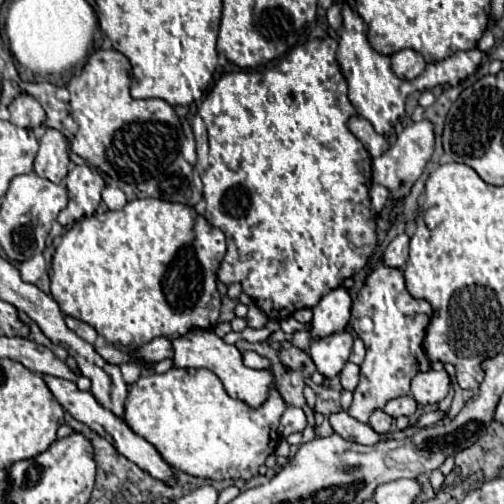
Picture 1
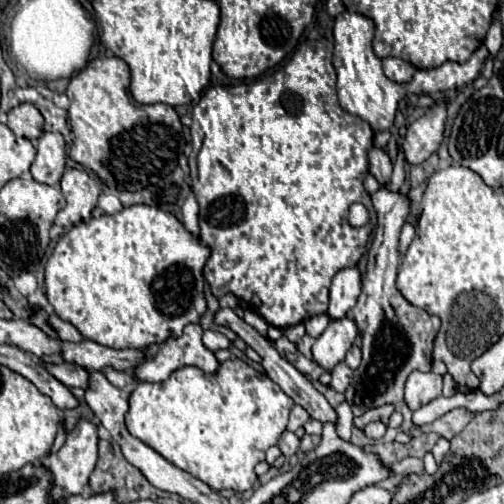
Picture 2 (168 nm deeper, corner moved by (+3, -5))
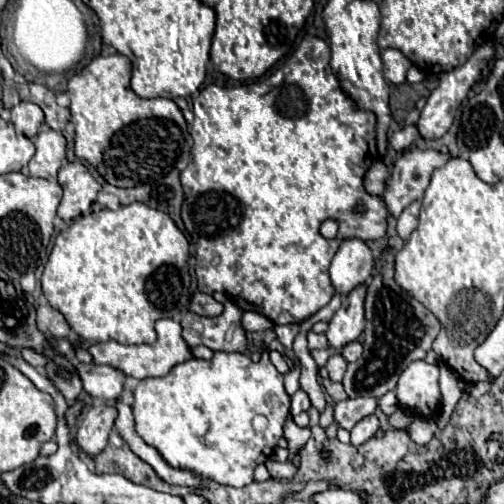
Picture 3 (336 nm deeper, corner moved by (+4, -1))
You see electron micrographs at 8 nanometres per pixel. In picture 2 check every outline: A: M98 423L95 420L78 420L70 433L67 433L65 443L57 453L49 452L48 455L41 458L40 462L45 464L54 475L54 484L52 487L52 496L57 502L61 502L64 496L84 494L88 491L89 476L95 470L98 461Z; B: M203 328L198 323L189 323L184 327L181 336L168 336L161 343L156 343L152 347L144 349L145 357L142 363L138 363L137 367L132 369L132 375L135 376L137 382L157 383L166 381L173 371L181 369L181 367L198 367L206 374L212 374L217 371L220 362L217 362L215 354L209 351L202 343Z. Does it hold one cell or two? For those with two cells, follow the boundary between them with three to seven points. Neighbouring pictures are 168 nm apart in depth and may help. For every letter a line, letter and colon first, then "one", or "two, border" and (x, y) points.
A: one
B: one

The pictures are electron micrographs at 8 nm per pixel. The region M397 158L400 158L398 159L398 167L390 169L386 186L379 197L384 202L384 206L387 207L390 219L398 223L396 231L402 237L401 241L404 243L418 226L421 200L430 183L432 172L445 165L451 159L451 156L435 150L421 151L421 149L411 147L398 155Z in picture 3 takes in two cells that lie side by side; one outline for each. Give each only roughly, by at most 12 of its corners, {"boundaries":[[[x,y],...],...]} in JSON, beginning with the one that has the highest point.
{"boundaries":[[[411,147],[379,196],[395,220],[449,154]],[[421,200],[406,207],[395,219],[402,243],[419,223]]]}

